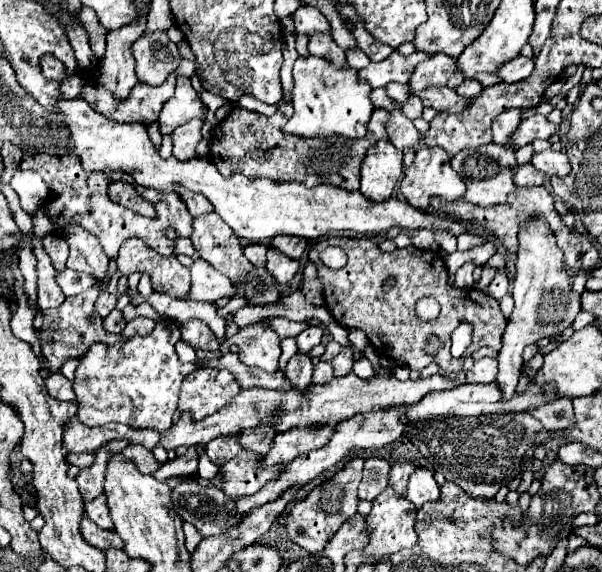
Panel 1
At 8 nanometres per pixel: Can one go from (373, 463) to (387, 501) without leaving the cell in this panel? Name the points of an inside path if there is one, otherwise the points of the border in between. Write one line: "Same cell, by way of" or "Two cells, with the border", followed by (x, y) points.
Two cells, with the border (371, 503), (380, 494), (382, 494), (382, 492), (384, 492), (384, 490), (386, 490), (386, 488), (389, 485)

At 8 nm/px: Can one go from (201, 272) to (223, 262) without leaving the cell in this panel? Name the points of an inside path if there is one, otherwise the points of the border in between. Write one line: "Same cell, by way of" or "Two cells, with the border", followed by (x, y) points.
Two cells, with the border (200, 259), (205, 260), (218, 272), (224, 274), (232, 282), (237, 283), (237, 295)

